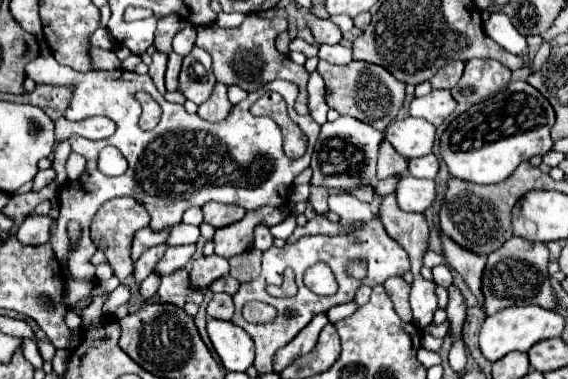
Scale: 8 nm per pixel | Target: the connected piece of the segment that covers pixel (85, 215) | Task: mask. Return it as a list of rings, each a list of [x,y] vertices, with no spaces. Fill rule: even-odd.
[[[41,49],[39,57],[33,59],[25,73],[35,83],[53,85],[53,87],[69,87],[71,89],[71,103],[65,111],[65,117],[71,121],[87,119],[93,115],[103,115],[115,121],[117,131],[101,141],[91,141],[79,135],[69,137],[71,149],[87,159],[87,167],[81,173],[75,193],[69,193],[69,183],[65,183],[59,191],[59,217],[51,225],[51,245],[55,255],[67,261],[67,269],[71,277],[77,279],[95,279],[95,267],[89,263],[97,247],[89,237],[89,225],[97,209],[111,197],[131,195],[137,203],[141,203],[147,213],[151,215],[151,227],[155,231],[163,227],[173,227],[181,223],[183,213],[189,207],[203,207],[209,201],[219,203],[235,203],[245,209],[257,209],[263,205],[283,207],[289,201],[289,187],[293,179],[309,167],[311,153],[319,135],[319,125],[311,117],[303,117],[295,113],[293,103],[297,99],[297,87],[285,81],[271,81],[261,89],[247,95],[245,101],[231,107],[229,115],[223,121],[211,123],[201,119],[197,113],[187,113],[183,105],[169,103],[165,97],[155,89],[149,75],[137,75],[133,71],[87,71],[77,73],[71,67],[59,65],[49,49]],[[137,91],[147,91],[163,109],[161,123],[151,129],[143,131],[139,127],[139,109],[133,111],[133,97]],[[263,91],[277,91],[287,107],[289,115],[309,137],[309,149],[301,159],[289,159],[281,147],[281,129],[269,117],[253,117],[249,115],[249,105],[257,101]],[[113,145],[117,147],[129,163],[129,169],[121,177],[105,177],[97,171],[97,153],[101,147]],[[69,221],[77,221],[81,225],[81,235],[77,243],[69,239],[67,225]]]

